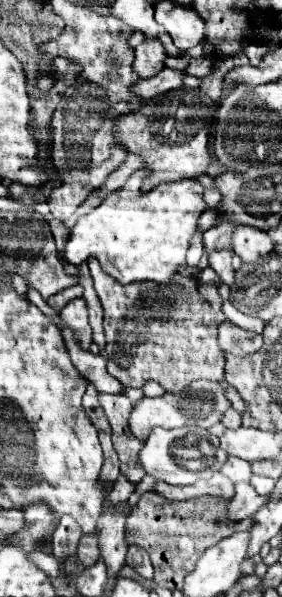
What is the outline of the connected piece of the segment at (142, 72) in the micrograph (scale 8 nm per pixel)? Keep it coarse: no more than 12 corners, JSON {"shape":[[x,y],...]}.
{"shape":[[146,39],[134,49],[132,69],[150,79],[164,69],[164,47]]}

